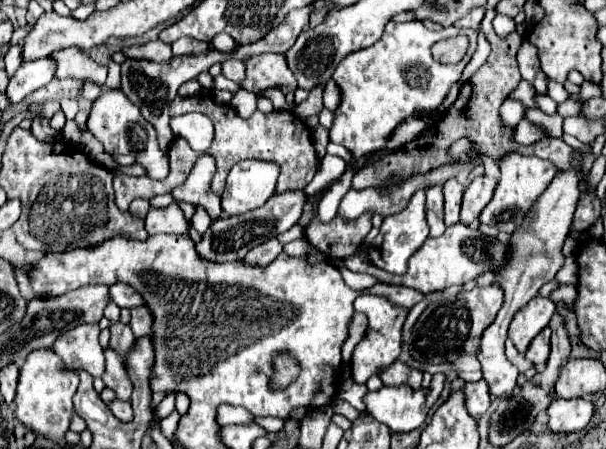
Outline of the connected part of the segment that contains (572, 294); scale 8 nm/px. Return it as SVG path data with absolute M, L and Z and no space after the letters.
M560 285L552 295L556 305L564 303L564 307L568 307L568 311L574 313L574 299L576 299L576 291L574 291L574 285Z

